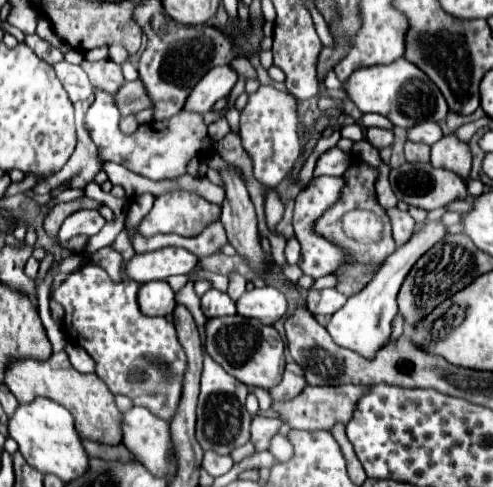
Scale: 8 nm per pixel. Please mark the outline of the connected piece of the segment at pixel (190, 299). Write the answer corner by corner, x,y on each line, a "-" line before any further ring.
187,282
187,284
175,294
175,300
177,300
177,304
185,306
185,308
193,314
193,318
195,318
195,322
197,322
197,328
199,328
199,334
201,334
201,340
205,340
205,322
207,322
207,318
203,316
201,308
199,308
199,298
197,298
197,294
193,292
193,284

